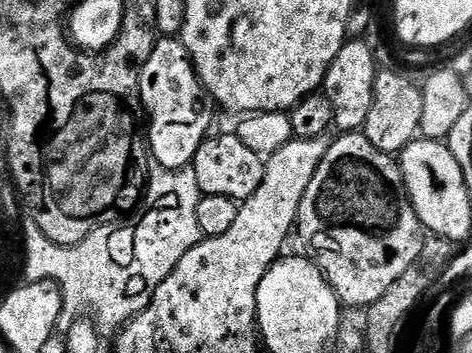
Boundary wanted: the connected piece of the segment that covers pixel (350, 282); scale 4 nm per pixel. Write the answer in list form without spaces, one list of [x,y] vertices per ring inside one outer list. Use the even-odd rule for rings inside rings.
[[[362,133],[338,137],[317,165],[309,189],[305,189],[297,235],[312,251],[315,266],[327,278],[340,304],[367,309],[393,277],[410,272],[420,262],[425,228],[407,197],[398,162],[374,147]],[[367,251],[371,251],[371,263],[367,263]]]

